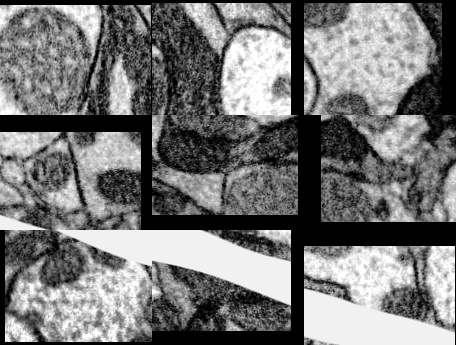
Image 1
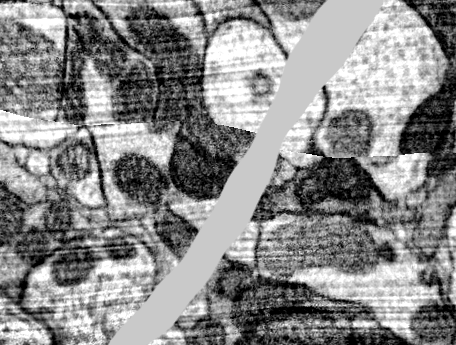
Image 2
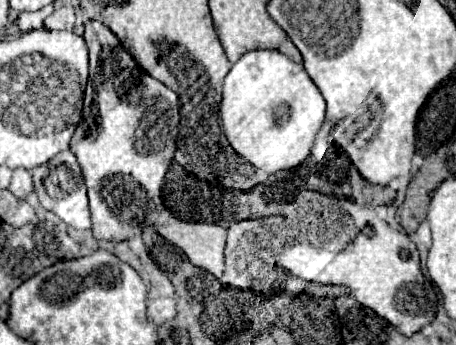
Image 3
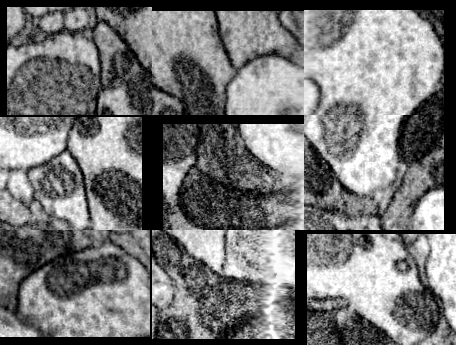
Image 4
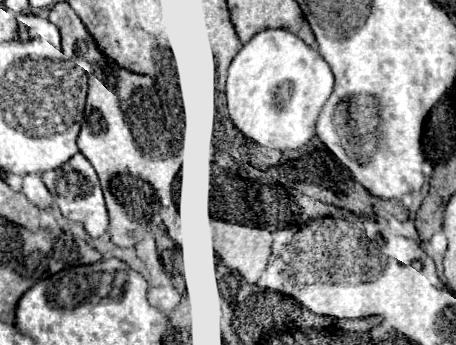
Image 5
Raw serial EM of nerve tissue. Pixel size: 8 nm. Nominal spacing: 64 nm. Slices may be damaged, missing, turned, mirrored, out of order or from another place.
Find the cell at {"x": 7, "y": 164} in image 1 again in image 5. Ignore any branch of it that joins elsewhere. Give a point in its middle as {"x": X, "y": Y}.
{"x": 34, "y": 189}

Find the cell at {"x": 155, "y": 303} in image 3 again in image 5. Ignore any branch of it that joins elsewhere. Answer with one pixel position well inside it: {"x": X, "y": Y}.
{"x": 166, "y": 298}

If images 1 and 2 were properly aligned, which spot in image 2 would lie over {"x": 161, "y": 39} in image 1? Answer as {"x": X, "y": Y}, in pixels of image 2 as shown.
{"x": 145, "y": 44}

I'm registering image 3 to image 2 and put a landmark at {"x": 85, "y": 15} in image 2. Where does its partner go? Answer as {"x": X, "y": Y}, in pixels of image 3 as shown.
{"x": 107, "y": 41}

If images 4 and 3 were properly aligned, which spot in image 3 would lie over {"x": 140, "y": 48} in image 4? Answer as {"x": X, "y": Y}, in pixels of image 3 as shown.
{"x": 127, "y": 47}

